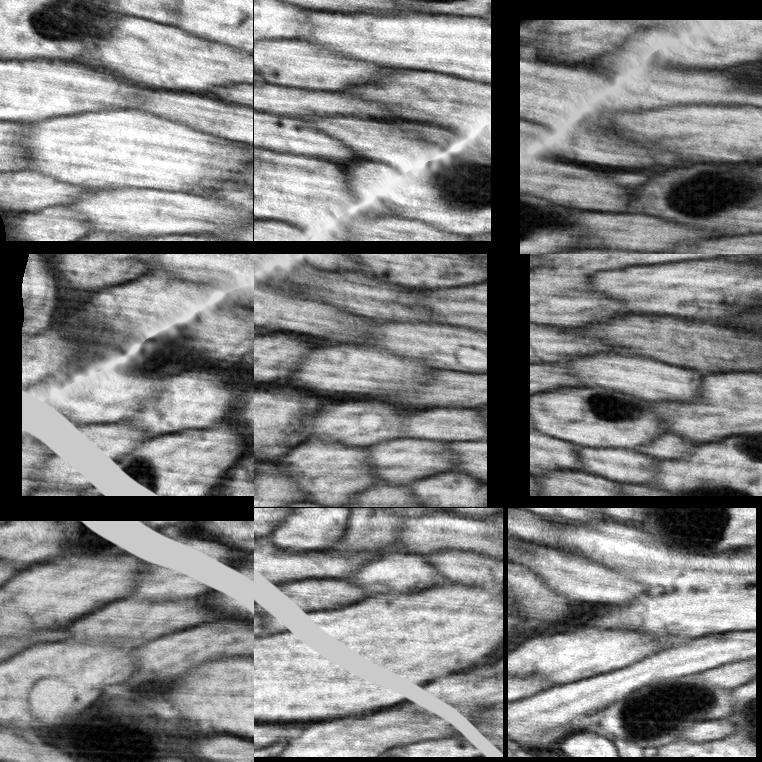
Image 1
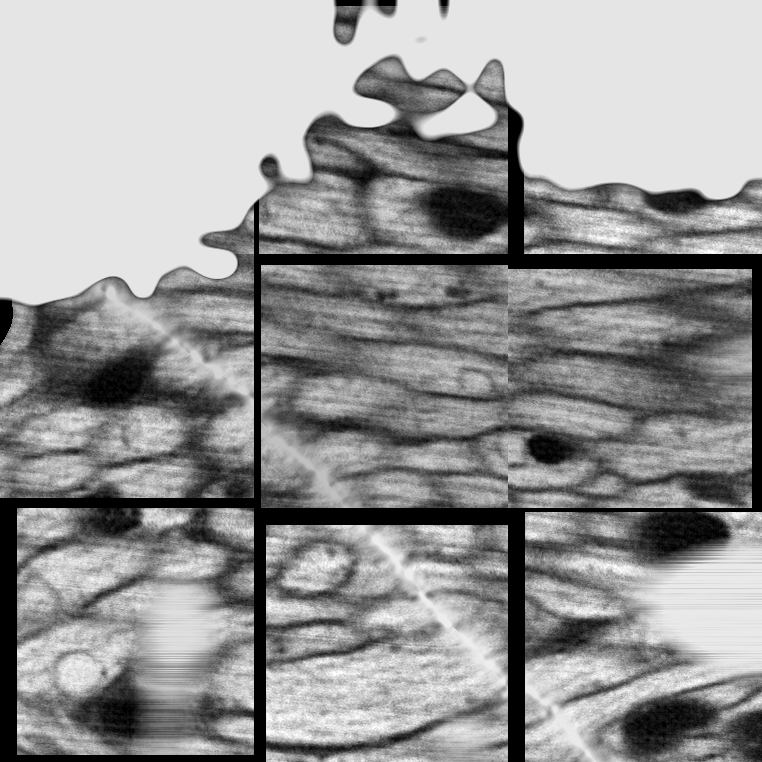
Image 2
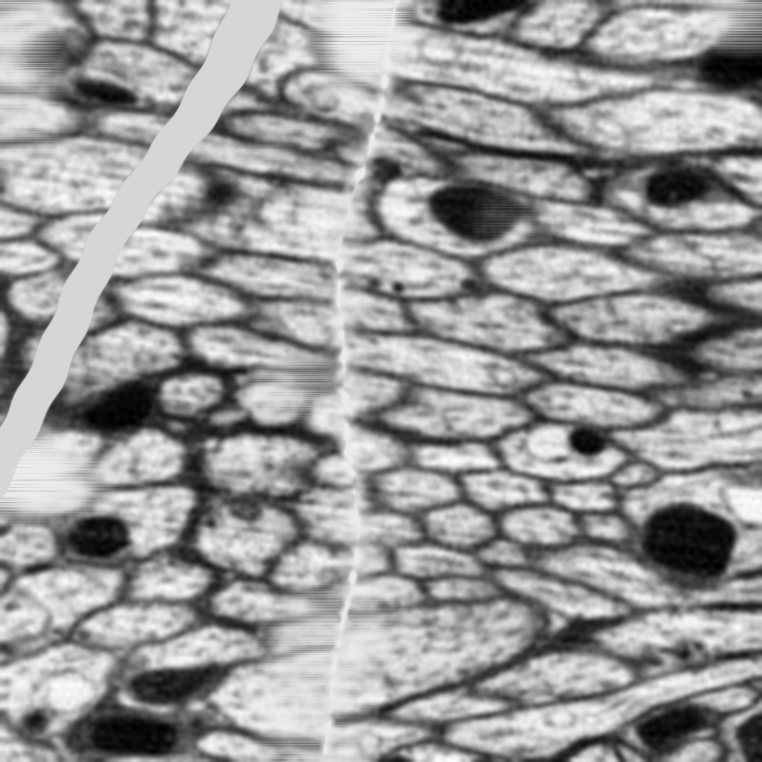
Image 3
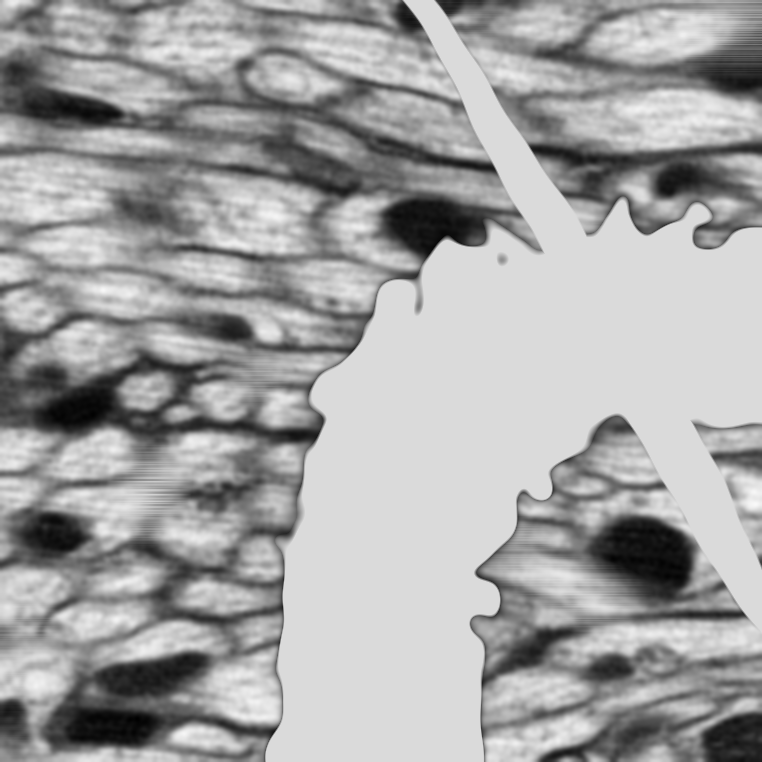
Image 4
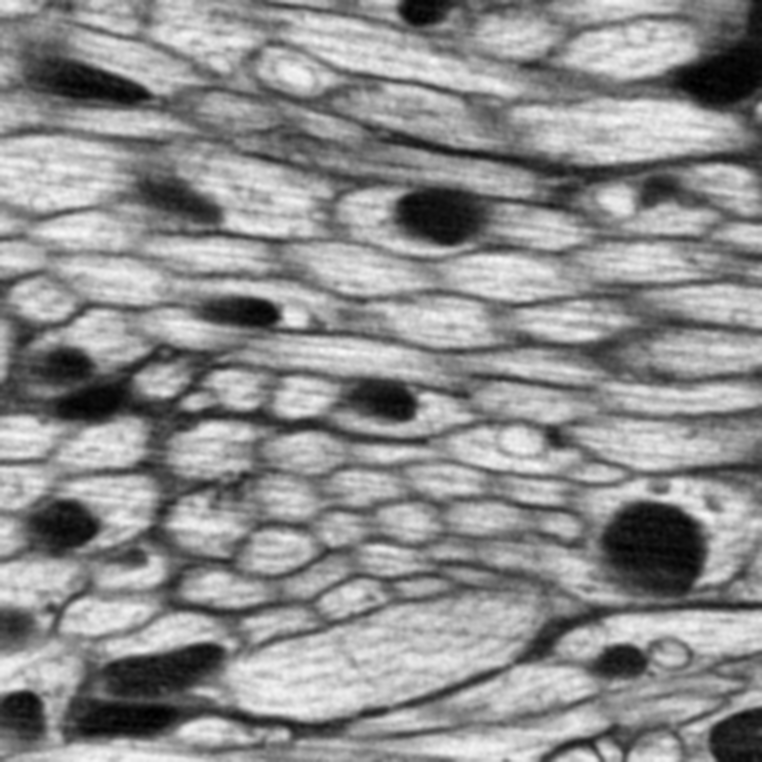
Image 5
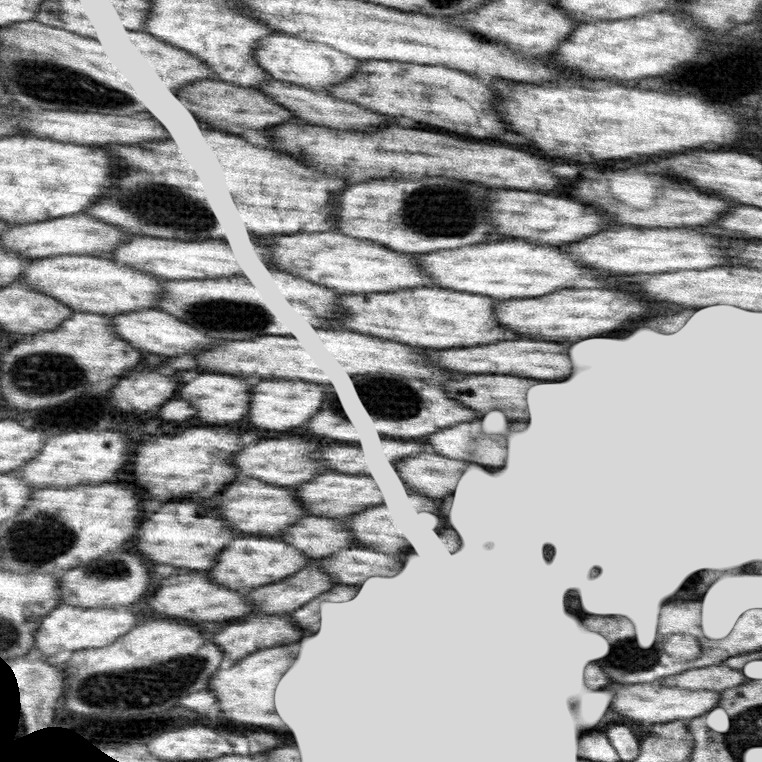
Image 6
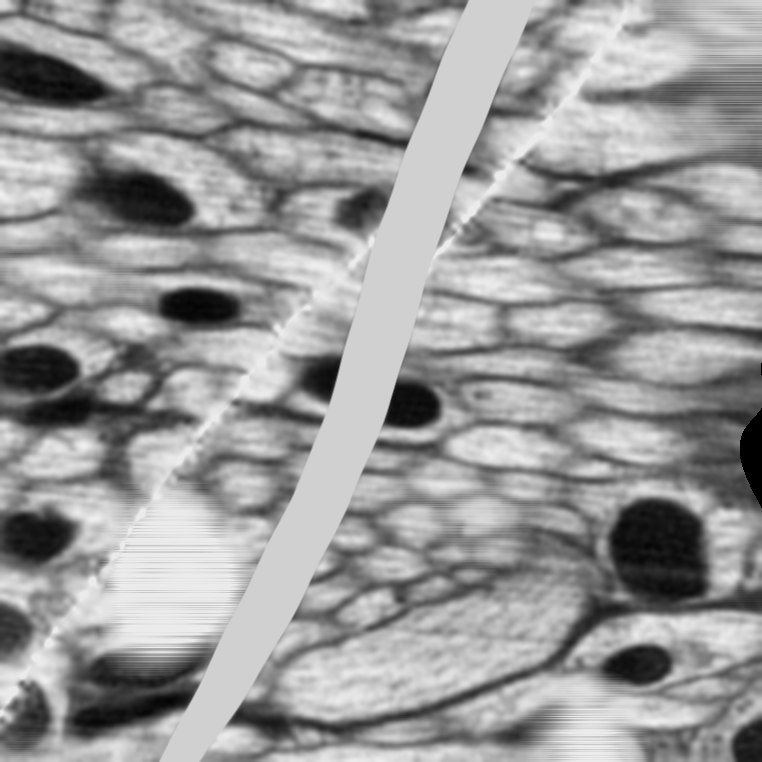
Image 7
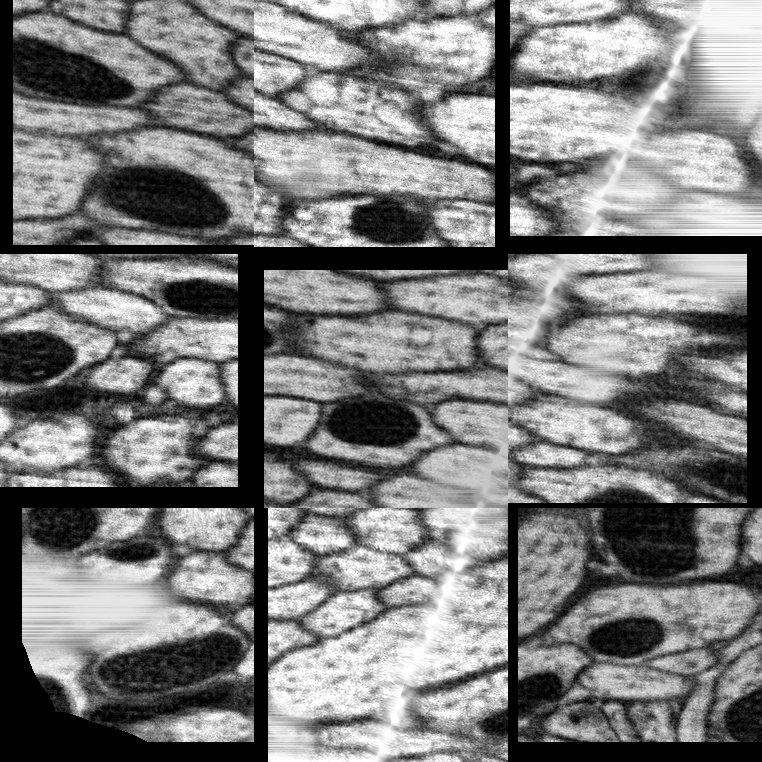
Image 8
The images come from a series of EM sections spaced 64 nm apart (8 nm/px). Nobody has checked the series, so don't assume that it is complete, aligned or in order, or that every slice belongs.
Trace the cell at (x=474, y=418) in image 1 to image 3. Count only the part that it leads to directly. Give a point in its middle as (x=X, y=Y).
(x=467, y=456)

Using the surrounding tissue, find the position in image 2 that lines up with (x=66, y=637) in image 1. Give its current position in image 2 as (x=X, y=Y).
(x=91, y=612)

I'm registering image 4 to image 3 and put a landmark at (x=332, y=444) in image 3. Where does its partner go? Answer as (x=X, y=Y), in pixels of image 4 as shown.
(x=286, y=434)

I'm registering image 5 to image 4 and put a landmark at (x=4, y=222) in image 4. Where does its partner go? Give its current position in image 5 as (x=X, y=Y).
(x=29, y=207)

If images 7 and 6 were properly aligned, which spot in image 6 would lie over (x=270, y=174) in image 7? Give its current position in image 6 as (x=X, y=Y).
(x=317, y=173)

